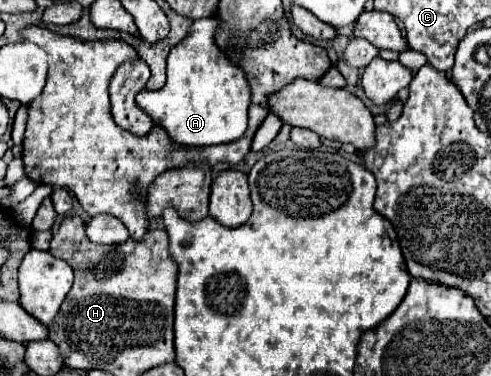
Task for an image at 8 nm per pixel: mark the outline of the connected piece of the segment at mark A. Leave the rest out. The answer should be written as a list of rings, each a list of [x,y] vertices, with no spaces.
[[[217,17],[193,21],[187,37],[167,57],[167,83],[157,91],[143,89],[137,95],[137,105],[183,147],[231,143],[241,139],[247,129],[251,85],[247,73],[215,43],[219,25],[221,21]]]

